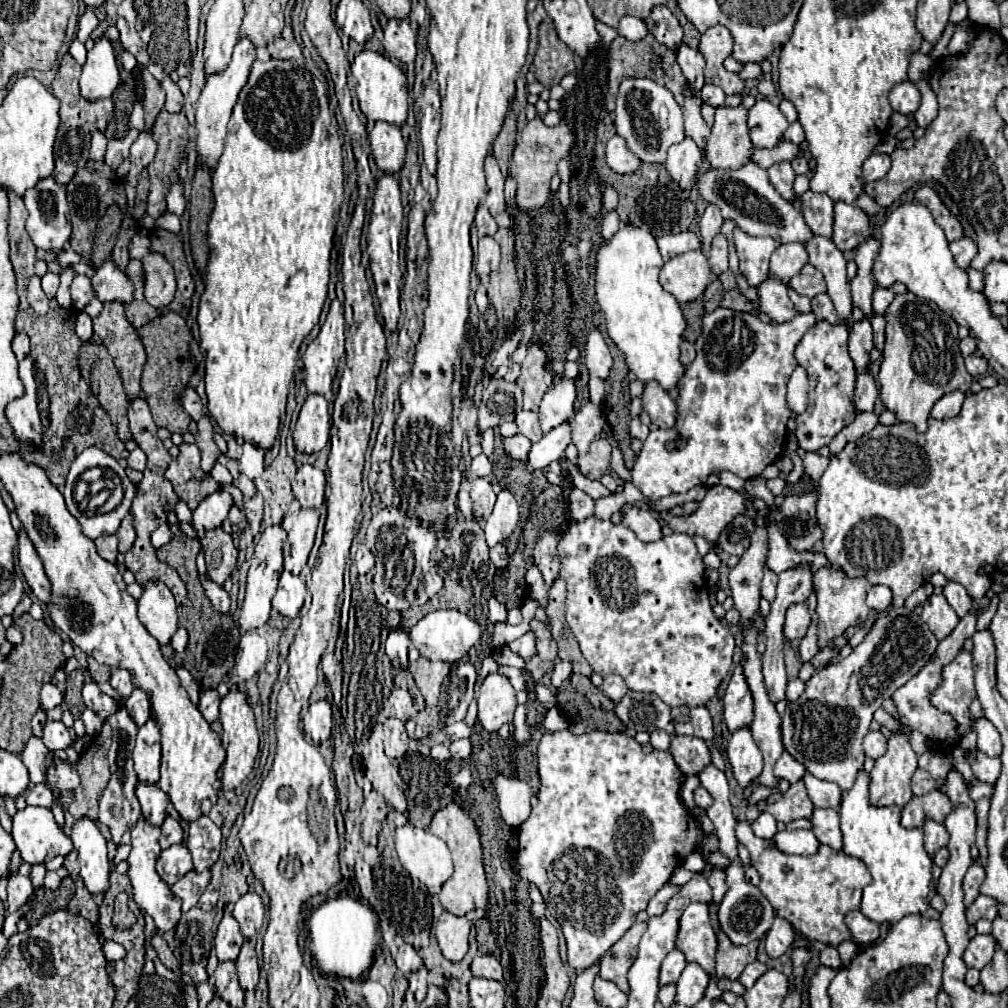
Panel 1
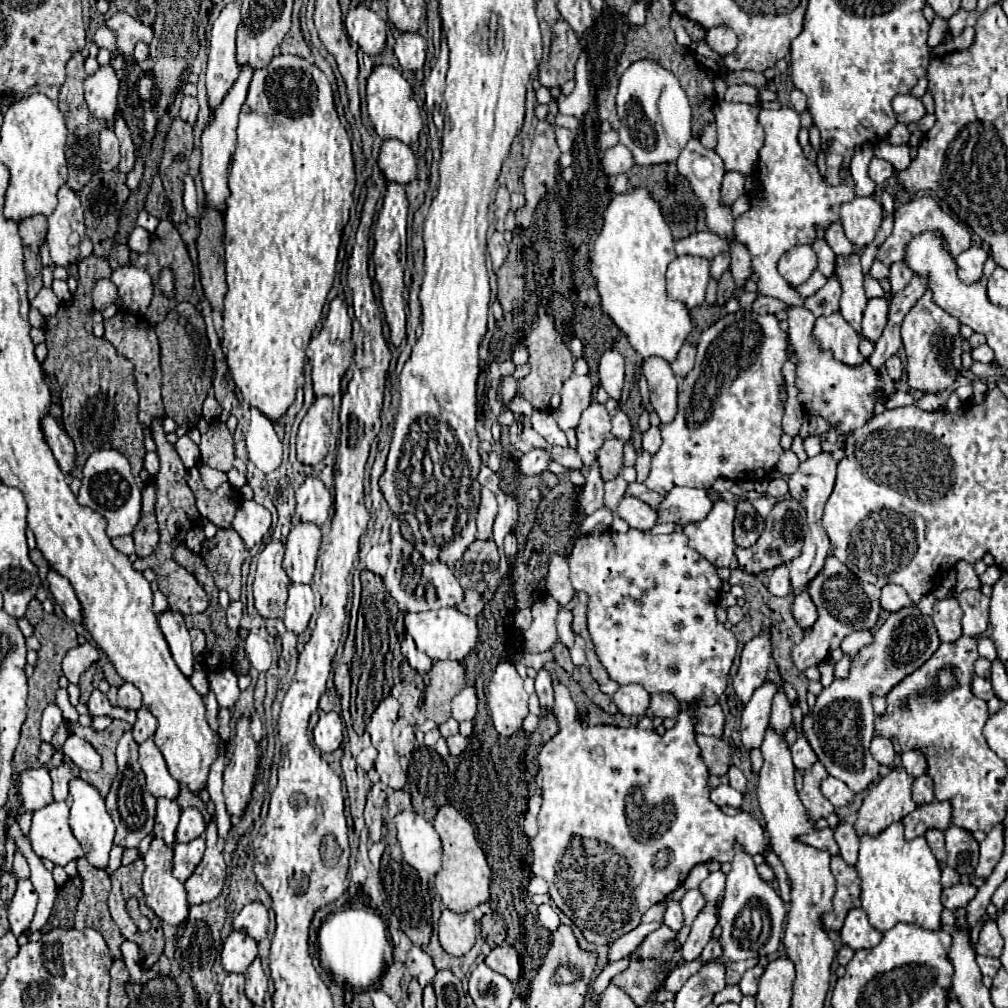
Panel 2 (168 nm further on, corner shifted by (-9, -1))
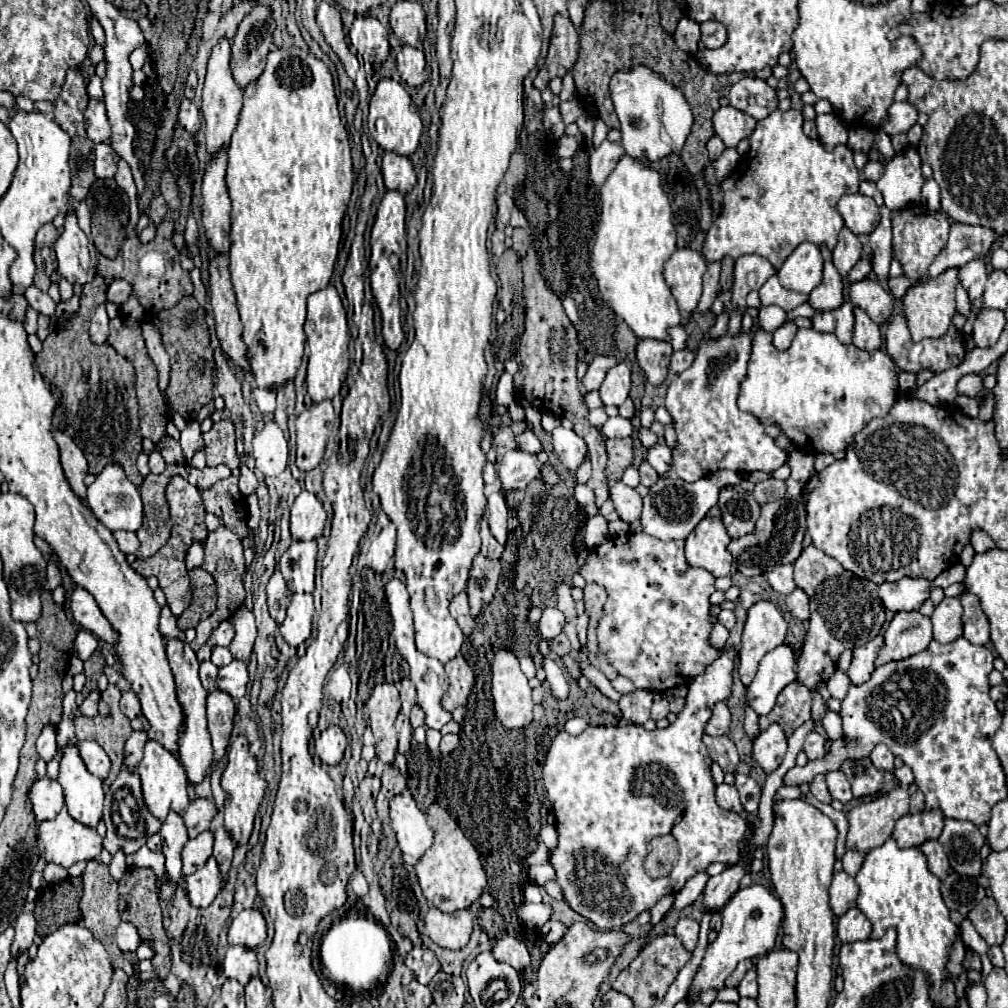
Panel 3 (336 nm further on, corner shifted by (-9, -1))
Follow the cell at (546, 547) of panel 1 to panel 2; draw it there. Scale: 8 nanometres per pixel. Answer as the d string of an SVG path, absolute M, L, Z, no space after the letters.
M559 553L551 555L549 559L549 573L547 573L547 591L557 603L569 603L573 599L575 589L569 581L569 567L567 559Z

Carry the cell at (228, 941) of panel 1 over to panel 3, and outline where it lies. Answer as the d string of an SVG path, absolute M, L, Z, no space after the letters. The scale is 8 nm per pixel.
M233 945L227 949L223 959L223 973L229 979L237 979L241 985L247 985L251 977L257 975L257 955L249 947Z

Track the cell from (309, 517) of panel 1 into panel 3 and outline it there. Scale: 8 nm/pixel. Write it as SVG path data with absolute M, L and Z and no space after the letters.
M293 541L291 547L281 555L279 569L291 593L313 593L317 541Z

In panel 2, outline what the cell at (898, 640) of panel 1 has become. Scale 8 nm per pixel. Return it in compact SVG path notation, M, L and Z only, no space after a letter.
M915 605L895 611L873 633L873 643L865 645L851 661L849 675L835 679L817 695L815 707L803 715L801 727L817 759L825 765L827 773L845 781L853 793L867 789L879 775L879 763L869 751L875 733L875 713L871 705L873 695L885 697L897 683L917 671L941 645L931 617L923 615Z

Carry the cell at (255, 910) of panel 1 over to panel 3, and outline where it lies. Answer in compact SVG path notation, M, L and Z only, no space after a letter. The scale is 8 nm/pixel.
M243 909L229 927L229 945L245 945L257 949L267 939L267 925L257 909Z

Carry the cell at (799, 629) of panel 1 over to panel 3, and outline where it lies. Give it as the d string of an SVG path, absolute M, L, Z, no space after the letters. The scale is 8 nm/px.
M795 587L795 591L787 595L785 603L787 603L787 609L791 611L793 617L809 619L809 597L807 597L807 593L803 589Z

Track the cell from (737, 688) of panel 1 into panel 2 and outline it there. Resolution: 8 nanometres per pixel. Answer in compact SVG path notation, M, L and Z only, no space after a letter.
M765 631L761 637L751 639L743 647L741 665L733 679L735 695L743 705L747 705L755 689L765 683L769 663L771 663L771 641L769 641L769 633Z

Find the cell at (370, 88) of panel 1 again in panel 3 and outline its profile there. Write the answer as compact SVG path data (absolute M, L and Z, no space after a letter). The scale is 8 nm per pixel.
M381 79L379 81L373 97L370 98L368 123L371 137L379 143L379 147L383 151L393 151L393 153L405 155L405 157L415 153L423 125L421 125L419 111L413 105L403 83L393 81L393 79Z

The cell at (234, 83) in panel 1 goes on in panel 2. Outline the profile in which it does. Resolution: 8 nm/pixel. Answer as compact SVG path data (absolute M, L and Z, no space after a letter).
M243 65L237 81L229 89L229 93L225 95L221 105L217 109L213 109L213 115L211 115L207 127L203 129L203 135L201 135L201 179L203 179L203 189L205 189L205 195L207 195L207 205L211 205L219 211L223 211L223 199L227 199L227 175L229 175L233 153L235 153L237 115L241 111L241 105L245 103L251 75L253 75L253 67Z

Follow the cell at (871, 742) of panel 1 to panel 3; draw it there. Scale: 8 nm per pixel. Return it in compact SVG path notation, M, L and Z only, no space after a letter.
M883 743L875 745L875 749L871 751L869 759L871 759L871 763L877 769L881 769L881 771L893 771L893 753L889 751L887 745L883 745Z

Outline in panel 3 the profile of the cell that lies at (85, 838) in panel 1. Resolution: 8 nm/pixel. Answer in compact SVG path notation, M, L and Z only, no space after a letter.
M69 743L61 749L59 779L65 793L65 805L73 819L97 827L103 811L103 783L91 775L79 755L77 743Z

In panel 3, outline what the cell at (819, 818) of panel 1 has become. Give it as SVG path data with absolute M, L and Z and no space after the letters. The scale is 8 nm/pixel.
M847 851L845 857L843 857L843 869L845 869L845 873L855 877L857 871L861 869L861 865L863 865L863 859L865 859L863 853L859 853L859 851Z

